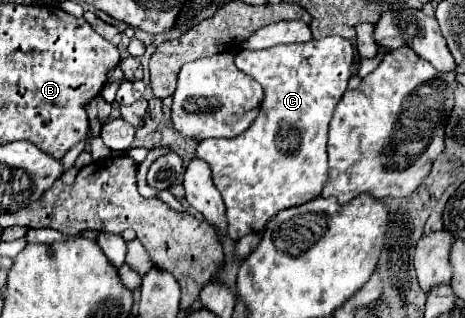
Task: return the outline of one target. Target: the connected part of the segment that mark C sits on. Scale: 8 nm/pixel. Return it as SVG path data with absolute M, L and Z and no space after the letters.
M324 37L312 39L308 43L276 45L264 51L236 53L236 67L246 71L264 87L264 101L260 103L258 117L254 119L252 127L244 131L244 135L238 135L236 139L204 139L196 149L196 155L212 167L214 185L226 205L230 239L240 239L248 233L260 233L270 217L278 211L308 203L320 195L324 183L328 181L328 125L338 101L346 91L352 59L352 43L344 37Z

